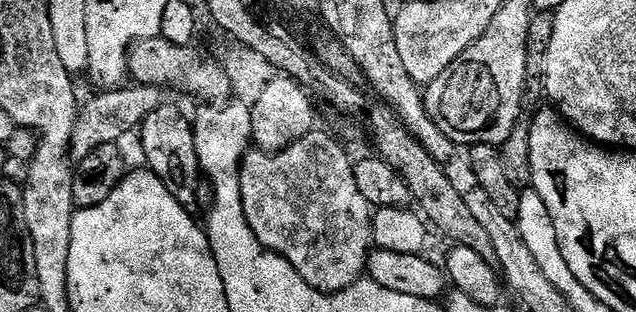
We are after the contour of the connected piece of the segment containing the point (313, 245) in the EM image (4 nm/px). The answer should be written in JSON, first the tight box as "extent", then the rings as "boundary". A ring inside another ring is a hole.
{"extent":[240,130,374,292],"boundary":[[[313,130],[307,132],[302,138],[298,138],[298,142],[294,142],[290,146],[286,146],[280,152],[264,152],[261,148],[253,147],[244,156],[244,161],[240,164],[240,185],[242,186],[242,206],[246,214],[246,222],[250,222],[250,230],[254,230],[254,234],[258,238],[258,242],[262,242],[262,246],[266,246],[272,252],[277,252],[282,258],[286,258],[286,262],[290,262],[290,266],[294,266],[294,270],[298,270],[298,274],[302,274],[302,278],[310,285],[314,286],[314,290],[319,292],[341,292],[346,290],[357,280],[365,275],[368,267],[368,254],[373,251],[372,243],[372,218],[374,209],[370,202],[366,202],[366,197],[358,190],[358,182],[354,179],[354,170],[352,169],[353,157],[348,157],[348,152],[335,140],[332,136],[327,136],[321,130]]]}

